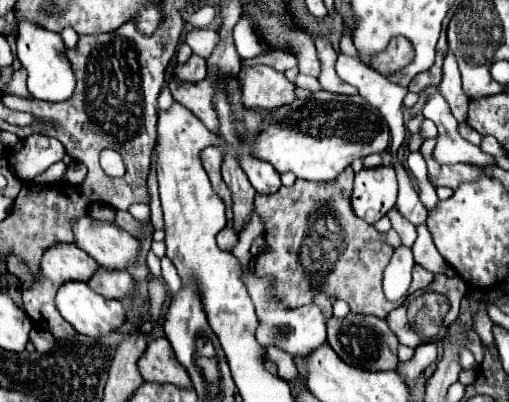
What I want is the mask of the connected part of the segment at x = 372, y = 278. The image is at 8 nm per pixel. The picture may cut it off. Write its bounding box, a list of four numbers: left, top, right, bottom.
[255,167,401,319]

